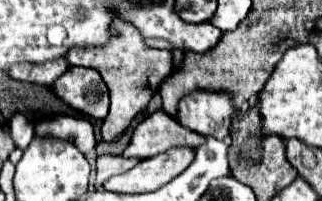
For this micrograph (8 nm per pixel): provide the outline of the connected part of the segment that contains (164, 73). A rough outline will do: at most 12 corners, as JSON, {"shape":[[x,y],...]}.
{"shape":[[127,22],[105,46],[67,60],[101,74],[111,108],[101,126],[117,140],[173,72],[171,50],[147,48]]}

